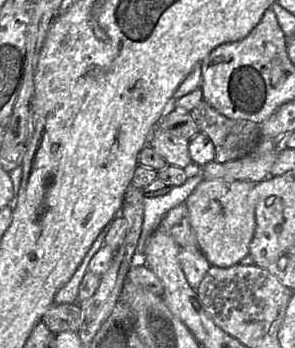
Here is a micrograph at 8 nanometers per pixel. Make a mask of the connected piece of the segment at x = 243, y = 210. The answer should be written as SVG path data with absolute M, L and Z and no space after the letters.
M202 180L185 204L198 248L211 266L228 268L239 264L249 254L254 236L255 189L249 181Z

